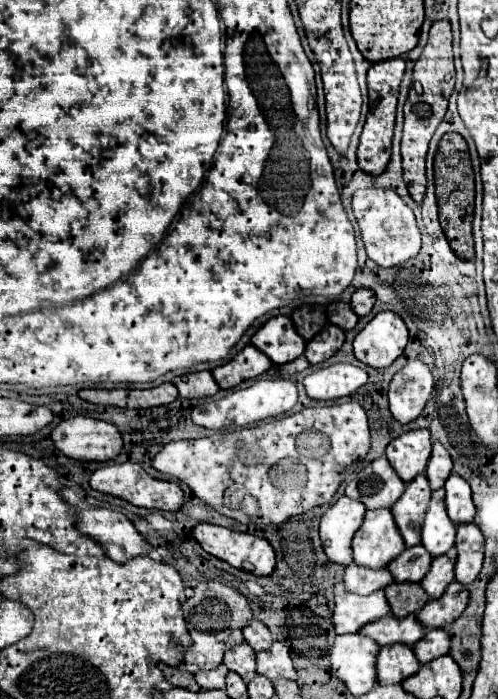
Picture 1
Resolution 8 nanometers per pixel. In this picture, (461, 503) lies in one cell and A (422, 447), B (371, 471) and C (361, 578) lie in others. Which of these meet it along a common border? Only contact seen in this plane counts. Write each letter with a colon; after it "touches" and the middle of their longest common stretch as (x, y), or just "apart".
A: apart
B: apart
C: apart

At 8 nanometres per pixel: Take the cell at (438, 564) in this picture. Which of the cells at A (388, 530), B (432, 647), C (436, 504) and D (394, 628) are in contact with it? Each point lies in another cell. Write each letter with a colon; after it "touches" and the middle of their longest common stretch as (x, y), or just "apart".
A: apart
B: apart
C: touches (444, 551)
D: apart

